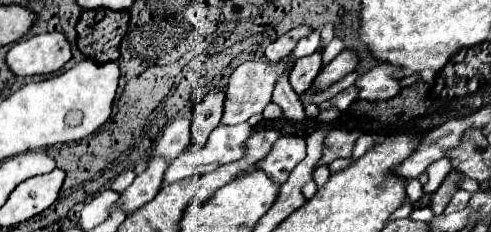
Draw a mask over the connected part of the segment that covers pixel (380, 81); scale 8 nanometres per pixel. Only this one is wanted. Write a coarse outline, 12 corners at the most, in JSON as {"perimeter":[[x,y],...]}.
{"perimeter":[[377,64],[355,80],[357,100],[389,100],[401,88],[397,68]]}

